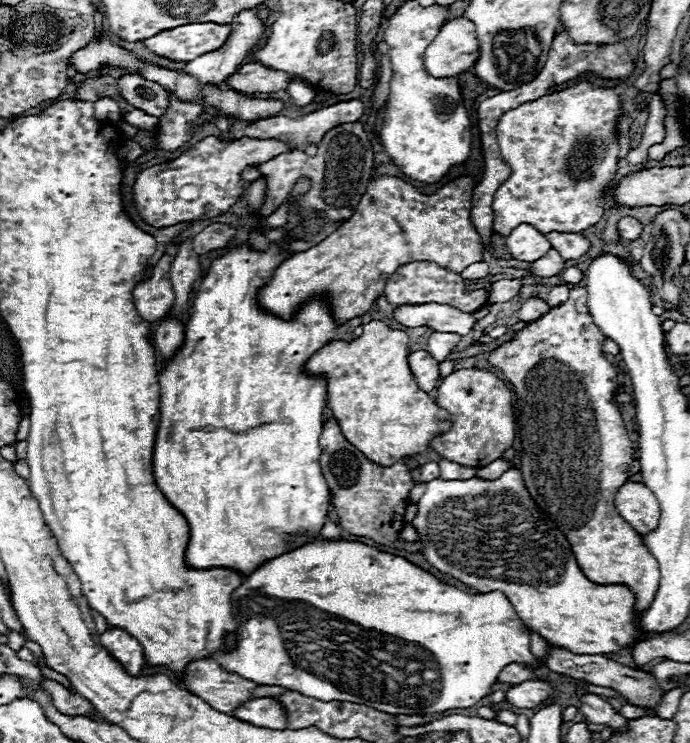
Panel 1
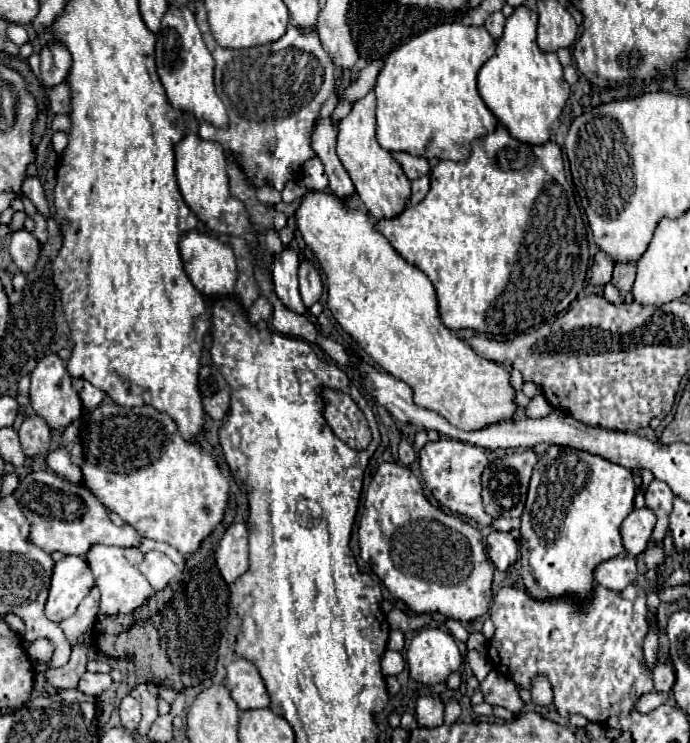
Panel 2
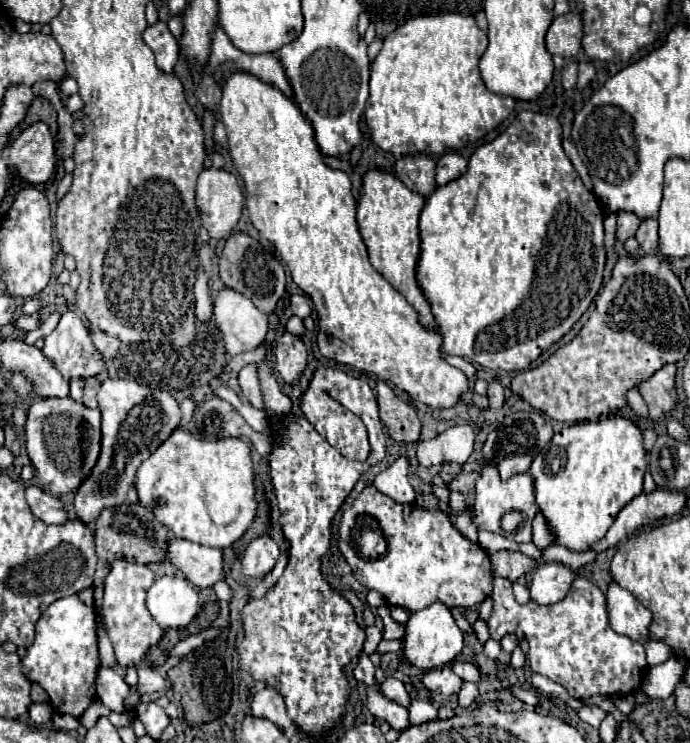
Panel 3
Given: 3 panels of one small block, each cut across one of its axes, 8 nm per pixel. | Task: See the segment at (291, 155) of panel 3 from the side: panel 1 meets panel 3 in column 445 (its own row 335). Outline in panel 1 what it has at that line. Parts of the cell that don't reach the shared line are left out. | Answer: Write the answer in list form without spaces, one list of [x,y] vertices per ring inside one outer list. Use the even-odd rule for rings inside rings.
[[[372,320],[364,324],[362,336],[346,342],[346,340],[332,340],[326,346],[322,346],[318,352],[312,354],[312,358],[304,364],[304,372],[310,376],[324,376],[326,388],[328,388],[328,408],[332,418],[342,428],[344,438],[356,446],[368,460],[390,466],[396,460],[402,460],[406,456],[420,454],[428,448],[430,440],[446,432],[450,428],[448,412],[438,408],[436,402],[422,392],[416,386],[416,380],[408,366],[408,334],[402,330],[392,330],[380,320]]]

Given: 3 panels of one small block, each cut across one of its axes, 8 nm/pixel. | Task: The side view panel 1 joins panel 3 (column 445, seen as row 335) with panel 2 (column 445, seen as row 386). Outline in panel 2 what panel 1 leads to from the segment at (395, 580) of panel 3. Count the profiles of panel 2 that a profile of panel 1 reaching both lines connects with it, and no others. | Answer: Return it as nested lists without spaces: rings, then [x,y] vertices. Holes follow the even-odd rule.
[[[390,462],[380,464],[366,492],[364,512],[358,524],[358,538],[362,560],[372,566],[374,574],[384,582],[390,594],[406,602],[410,610],[418,614],[438,612],[460,622],[470,622],[472,618],[486,614],[492,600],[494,566],[486,556],[478,528],[456,514],[446,514],[440,508],[434,508],[422,492],[420,478],[414,476],[410,468]]]

